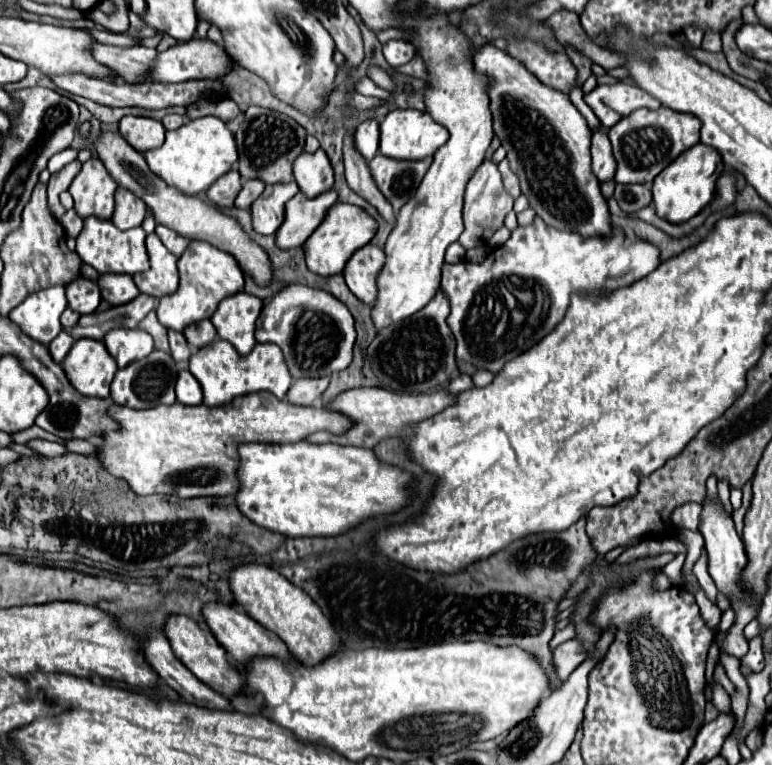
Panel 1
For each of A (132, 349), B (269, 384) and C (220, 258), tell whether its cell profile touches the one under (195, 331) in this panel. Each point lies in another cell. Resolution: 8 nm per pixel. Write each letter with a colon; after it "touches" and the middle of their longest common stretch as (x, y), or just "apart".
A: apart
B: touches (206, 345)
C: touches (194, 322)

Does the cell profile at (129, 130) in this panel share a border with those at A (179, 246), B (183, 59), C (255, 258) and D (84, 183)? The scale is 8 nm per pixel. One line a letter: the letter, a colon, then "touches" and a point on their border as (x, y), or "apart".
A: apart
B: apart
C: touches (128, 142)
D: apart

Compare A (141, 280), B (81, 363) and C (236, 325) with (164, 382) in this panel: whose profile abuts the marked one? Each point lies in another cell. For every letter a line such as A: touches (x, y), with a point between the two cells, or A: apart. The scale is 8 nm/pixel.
A: apart
B: touches (111, 384)
C: apart

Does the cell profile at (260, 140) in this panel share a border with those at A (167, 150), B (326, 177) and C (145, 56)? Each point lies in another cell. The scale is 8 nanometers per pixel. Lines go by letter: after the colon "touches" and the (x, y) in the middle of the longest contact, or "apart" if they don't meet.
A: touches (237, 149)
B: touches (294, 161)
C: apart

